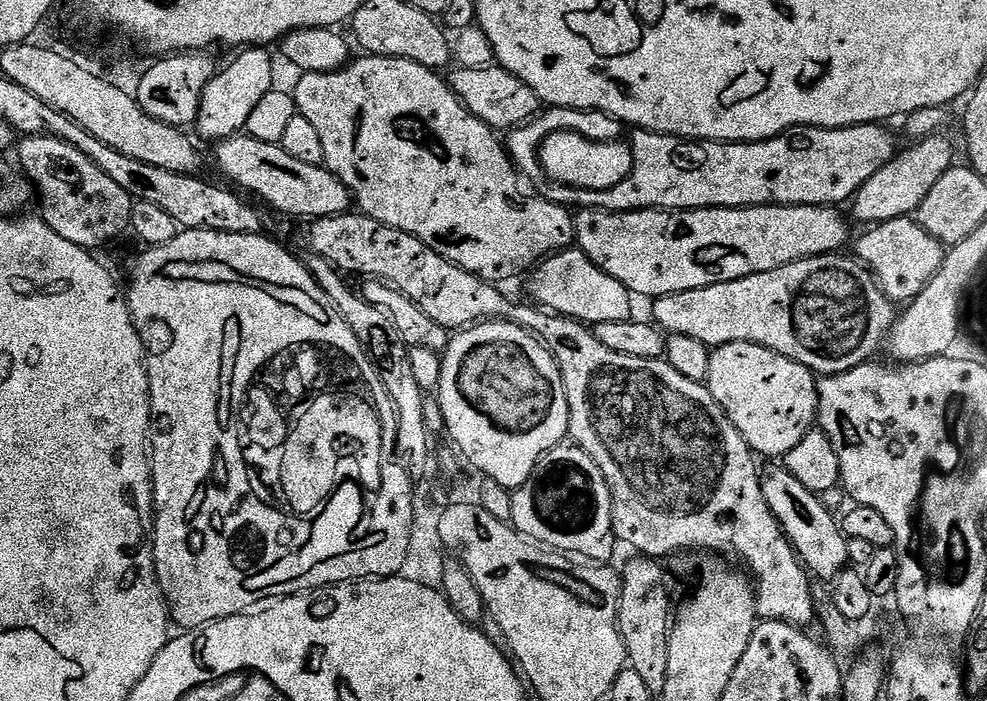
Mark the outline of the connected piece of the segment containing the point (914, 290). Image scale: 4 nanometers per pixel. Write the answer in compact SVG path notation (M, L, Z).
M912 216L894 218L867 229L856 244L855 259L876 278L885 296L893 302L911 302L938 274L944 261L945 245L932 237Z

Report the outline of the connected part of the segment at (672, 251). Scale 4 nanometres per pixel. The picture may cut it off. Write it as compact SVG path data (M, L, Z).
M777 204L762 206L761 208L694 208L691 212L662 212L655 208L641 212L580 210L574 216L576 221L575 243L578 245L579 251L585 252L590 258L590 262L594 262L594 266L598 266L606 274L610 274L610 278L618 278L618 282L622 282L622 286L626 286L629 292L637 297L652 296L651 298L659 298L670 294L682 294L686 290L702 290L710 286L734 282L754 274L778 270L782 266L793 264L799 260L813 260L815 256L831 256L839 253L844 250L840 248L844 248L848 244L848 224L840 217L840 212L841 209L836 206L818 208L816 206L778 206Z

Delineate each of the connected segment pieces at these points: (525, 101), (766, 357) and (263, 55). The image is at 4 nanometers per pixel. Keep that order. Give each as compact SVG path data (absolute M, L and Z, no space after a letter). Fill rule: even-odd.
M493 66L490 70L466 70L457 67L455 71L456 73L450 76L454 94L464 103L470 114L486 122L486 126L490 126L497 133L507 134L512 129L521 128L537 119L542 102L534 94L534 90L530 90L530 86L523 84L506 69L499 66Z
M723 344L710 358L706 386L757 457L788 456L818 424L817 377L807 368L766 346Z
M248 46L243 49L232 60L229 68L224 67L217 73L215 79L209 84L204 91L204 98L200 103L200 110L196 115L194 131L204 140L216 140L215 142L225 142L232 139L233 136L239 136L248 127L248 119L250 113L254 111L254 106L258 106L258 102L262 102L262 98L266 98L266 94L273 91L274 84L272 79L275 78L276 72L272 69L271 51L265 50L260 46Z

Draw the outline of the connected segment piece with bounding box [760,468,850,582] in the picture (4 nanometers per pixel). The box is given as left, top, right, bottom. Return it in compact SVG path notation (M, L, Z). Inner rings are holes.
M776 468L773 472L765 471L760 481L762 494L766 498L766 506L780 523L784 535L788 537L801 564L817 581L831 582L839 572L849 567L848 547L850 541L844 534L844 529L834 517L828 513L828 508L795 476L792 472L783 472Z

